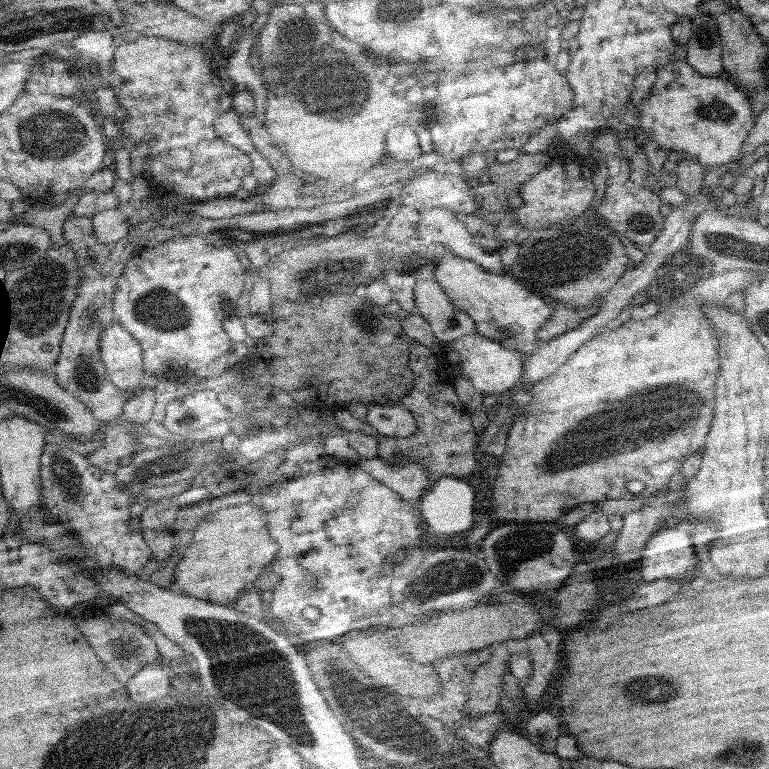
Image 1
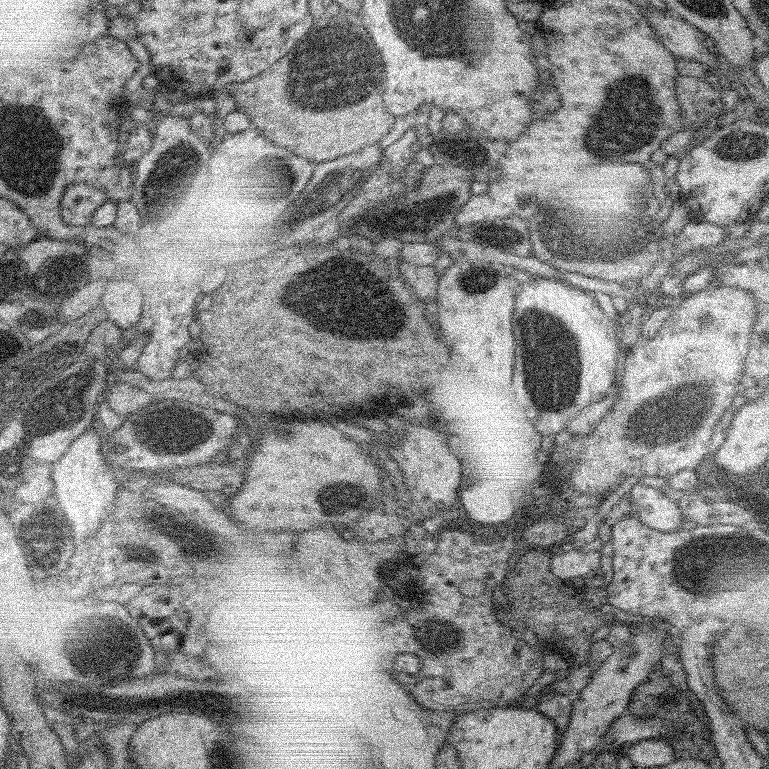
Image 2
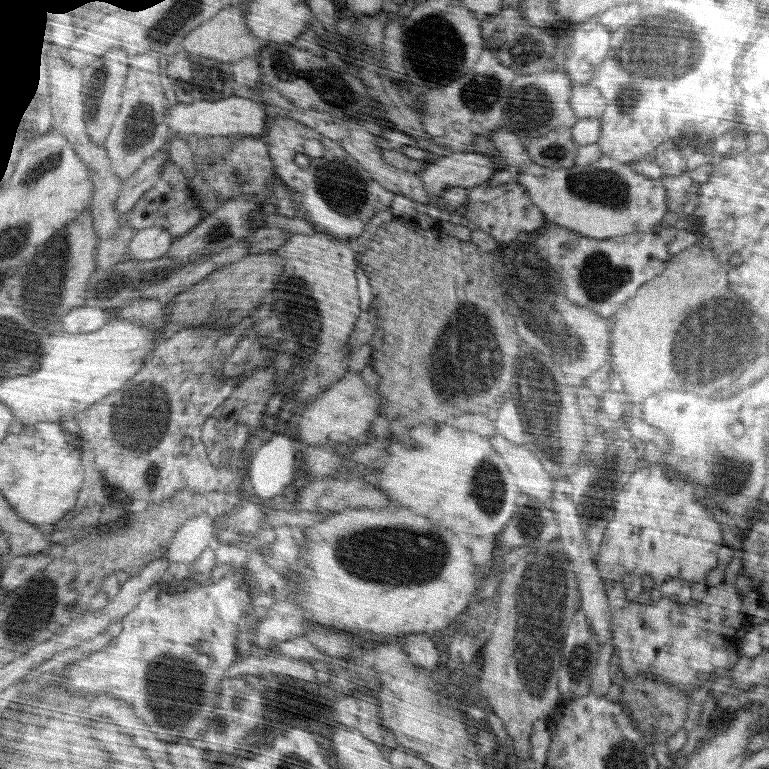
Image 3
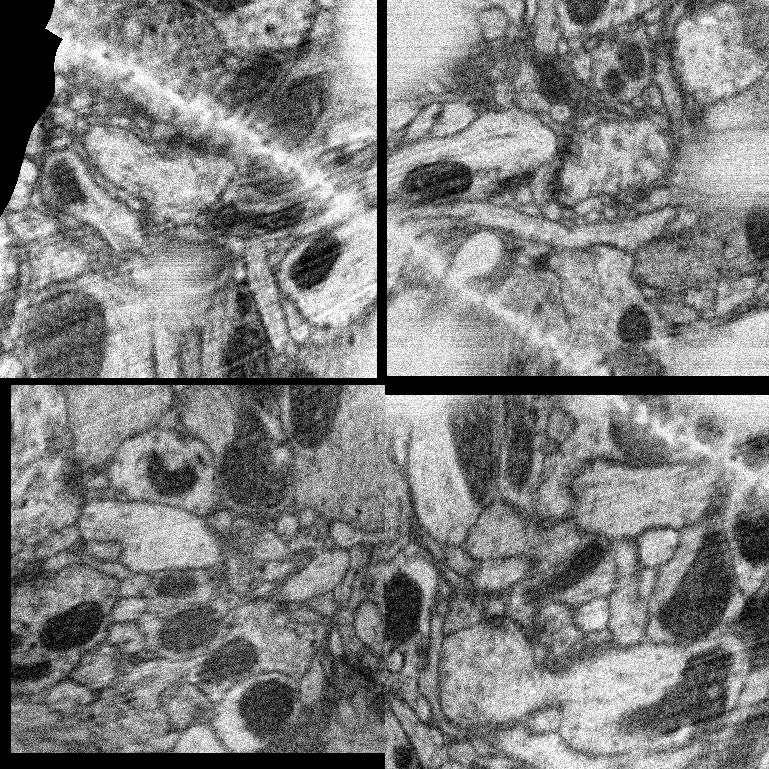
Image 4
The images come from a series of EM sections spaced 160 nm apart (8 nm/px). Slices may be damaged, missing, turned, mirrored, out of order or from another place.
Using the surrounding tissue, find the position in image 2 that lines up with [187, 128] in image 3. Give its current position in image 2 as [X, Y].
[100, 587]

